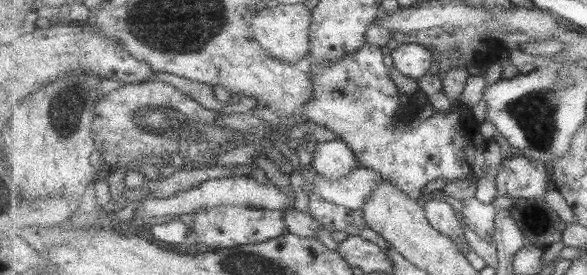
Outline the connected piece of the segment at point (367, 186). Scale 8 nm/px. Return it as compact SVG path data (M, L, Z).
M367 167L355 168L349 175L335 180L312 170L312 184L304 184L302 189L308 196L317 193L331 203L355 210L363 207L363 203L379 187L381 181L382 175Z

